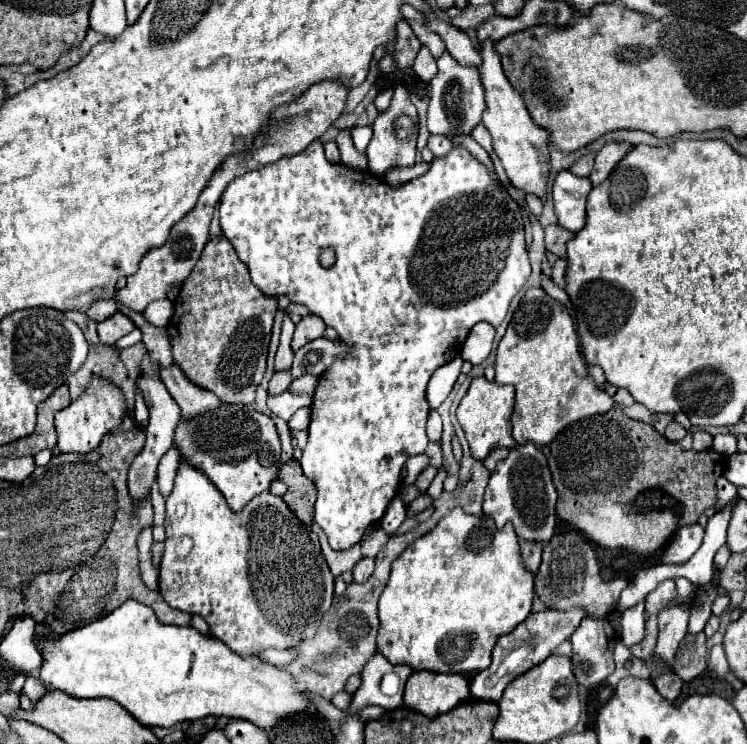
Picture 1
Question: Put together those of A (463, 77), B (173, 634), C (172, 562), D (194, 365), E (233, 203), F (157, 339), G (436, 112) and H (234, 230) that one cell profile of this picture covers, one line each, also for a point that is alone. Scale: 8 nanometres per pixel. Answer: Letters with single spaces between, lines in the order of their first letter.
A G
B
C
D
E H
F

